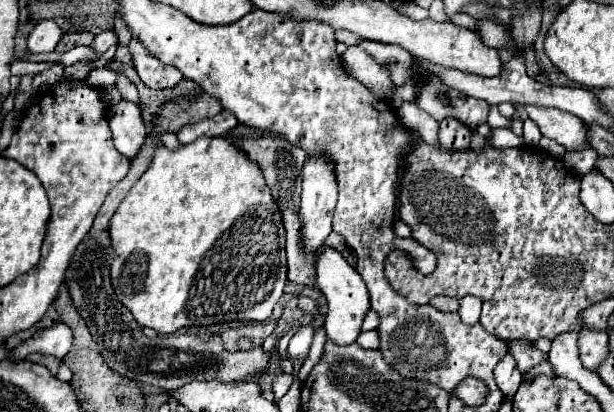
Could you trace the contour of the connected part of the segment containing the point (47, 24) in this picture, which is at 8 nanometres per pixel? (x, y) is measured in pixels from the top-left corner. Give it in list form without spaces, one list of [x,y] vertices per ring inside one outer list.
[[[46,19],[46,21],[40,21],[34,31],[30,33],[28,37],[28,49],[32,53],[52,53],[58,45],[58,41],[62,39],[62,31],[60,27],[52,21],[52,19]]]

